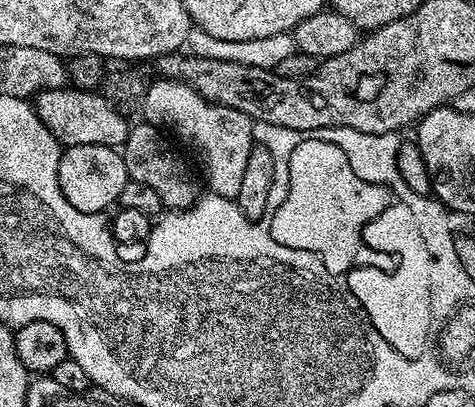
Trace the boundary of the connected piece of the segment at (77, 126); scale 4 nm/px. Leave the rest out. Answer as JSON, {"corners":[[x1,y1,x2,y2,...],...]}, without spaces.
{"corners":[[75,88,47,90,36,95,34,105,36,115,43,120,46,128,50,128,50,132,59,140,61,147,98,144,120,148,128,139,130,122,124,119,127,117,121,111,107,102,103,93]]}

